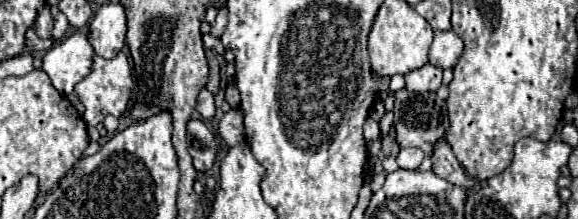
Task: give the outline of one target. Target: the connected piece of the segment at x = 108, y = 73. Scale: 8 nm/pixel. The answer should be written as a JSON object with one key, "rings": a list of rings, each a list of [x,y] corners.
{"rings":[[[117,53],[113,59],[95,57],[91,73],[81,83],[75,85],[75,93],[79,101],[85,105],[83,121],[87,123],[87,127],[95,127],[107,115],[121,117],[127,111],[127,105],[131,101],[131,91],[133,91],[133,77],[131,77],[131,65],[125,53]]]}

